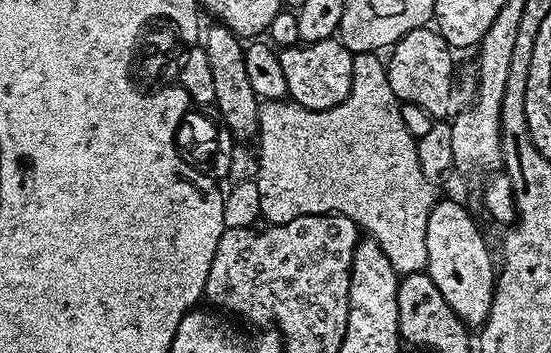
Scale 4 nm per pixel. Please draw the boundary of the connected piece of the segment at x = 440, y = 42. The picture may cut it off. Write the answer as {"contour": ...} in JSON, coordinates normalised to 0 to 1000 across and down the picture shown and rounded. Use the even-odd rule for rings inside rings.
{"contour":[[[773,76],[739,88],[731,110],[711,130],[699,187],[710,255],[730,292],[753,292],[768,303],[789,337],[800,337],[815,320],[822,297],[822,159],[824,142],[808,119],[791,79]]]}

